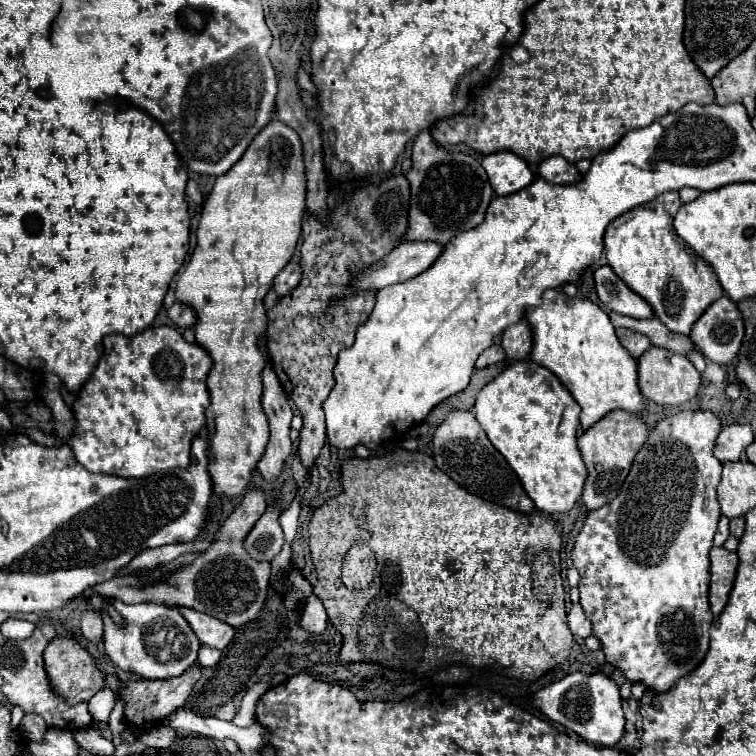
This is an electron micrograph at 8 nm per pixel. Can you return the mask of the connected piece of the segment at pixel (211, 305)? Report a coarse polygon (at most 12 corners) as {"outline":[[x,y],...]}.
{"outline":[[272,120],[204,202],[174,296],[212,358],[214,492],[268,444],[264,296],[294,254],[302,142]]}

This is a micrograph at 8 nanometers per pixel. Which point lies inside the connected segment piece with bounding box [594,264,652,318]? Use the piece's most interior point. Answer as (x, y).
(613, 293)

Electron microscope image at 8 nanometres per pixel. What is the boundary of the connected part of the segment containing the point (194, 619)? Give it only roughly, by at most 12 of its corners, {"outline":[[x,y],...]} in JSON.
{"outline":[[176,608],[200,644],[224,650],[234,628],[204,612]]}

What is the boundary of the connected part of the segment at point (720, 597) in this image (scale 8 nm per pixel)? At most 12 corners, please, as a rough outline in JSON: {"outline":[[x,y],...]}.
{"outline":[[710,550],[710,608],[724,610],[736,568],[736,552]]}

